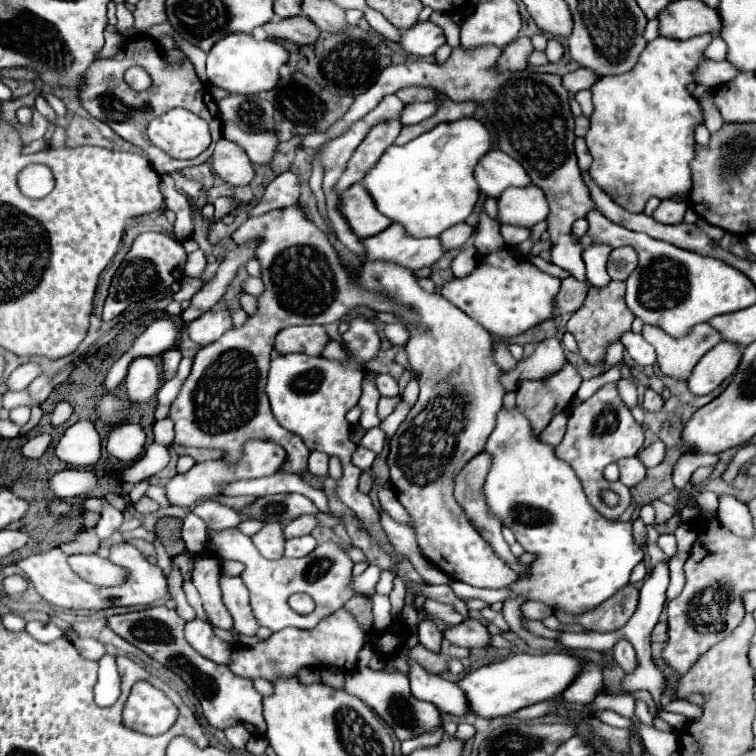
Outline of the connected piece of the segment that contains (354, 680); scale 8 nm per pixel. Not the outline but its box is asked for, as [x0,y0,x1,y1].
[343,667,442,741]

